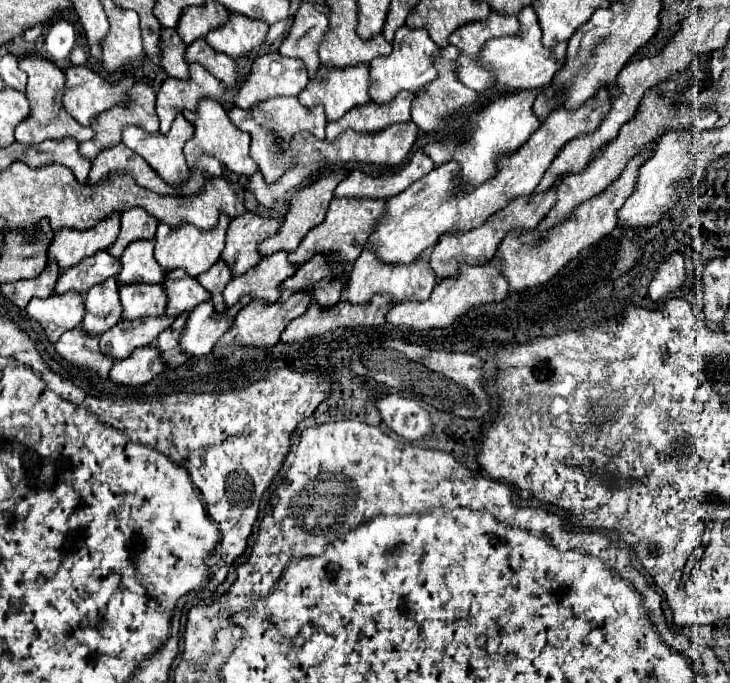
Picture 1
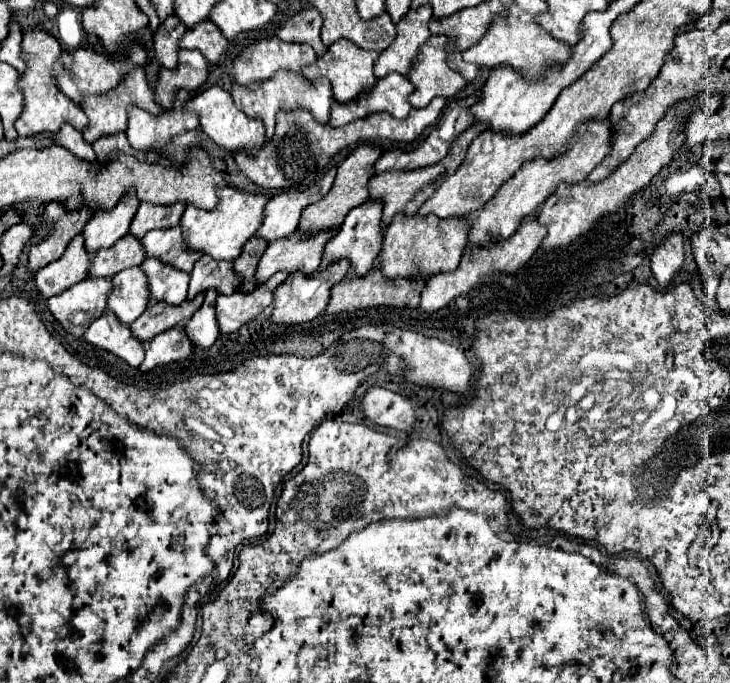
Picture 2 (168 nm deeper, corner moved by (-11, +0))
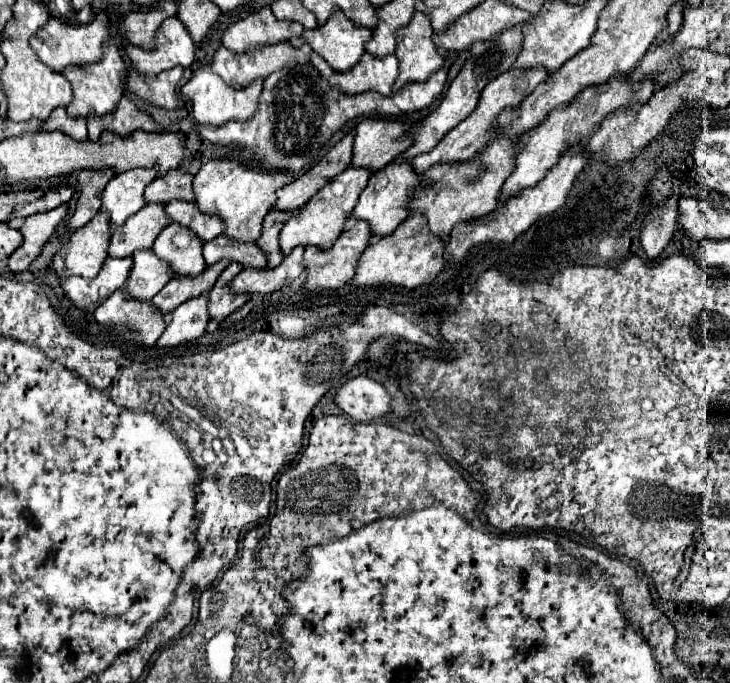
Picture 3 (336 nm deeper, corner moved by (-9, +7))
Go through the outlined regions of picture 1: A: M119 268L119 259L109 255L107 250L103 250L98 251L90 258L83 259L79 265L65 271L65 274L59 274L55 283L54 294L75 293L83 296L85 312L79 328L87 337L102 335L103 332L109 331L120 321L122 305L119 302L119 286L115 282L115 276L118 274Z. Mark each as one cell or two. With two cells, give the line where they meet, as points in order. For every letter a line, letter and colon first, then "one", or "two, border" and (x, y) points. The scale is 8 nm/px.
A: two, border (114, 277), (106, 278), (102, 282), (94, 284), (83, 296)

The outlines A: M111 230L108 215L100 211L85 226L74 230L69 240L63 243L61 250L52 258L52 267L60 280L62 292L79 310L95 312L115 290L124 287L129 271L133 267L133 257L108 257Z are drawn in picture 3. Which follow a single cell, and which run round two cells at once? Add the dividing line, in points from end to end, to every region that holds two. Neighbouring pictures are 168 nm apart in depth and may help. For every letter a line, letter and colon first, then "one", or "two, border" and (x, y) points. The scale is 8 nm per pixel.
A: two, border (108, 257), (93, 277), (69, 275), (60, 281)

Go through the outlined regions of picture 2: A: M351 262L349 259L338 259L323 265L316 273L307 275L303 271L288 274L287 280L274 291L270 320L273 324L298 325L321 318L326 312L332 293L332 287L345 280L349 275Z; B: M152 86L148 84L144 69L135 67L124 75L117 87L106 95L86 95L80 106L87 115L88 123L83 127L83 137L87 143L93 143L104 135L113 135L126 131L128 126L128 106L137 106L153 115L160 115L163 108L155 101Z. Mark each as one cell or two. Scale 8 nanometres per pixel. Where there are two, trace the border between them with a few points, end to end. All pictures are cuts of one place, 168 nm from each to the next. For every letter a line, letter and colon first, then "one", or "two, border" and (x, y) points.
A: one
B: one

